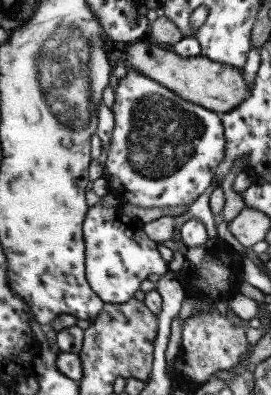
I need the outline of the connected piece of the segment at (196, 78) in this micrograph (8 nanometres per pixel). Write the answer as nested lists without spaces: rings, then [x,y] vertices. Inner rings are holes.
[[[147,39],[123,46],[123,58],[127,71],[138,71],[181,99],[219,114],[237,107],[251,95],[253,89],[254,83],[250,88],[248,83],[243,80],[241,69],[237,67],[217,63],[201,55],[184,58],[175,52],[159,48],[158,45]]]

